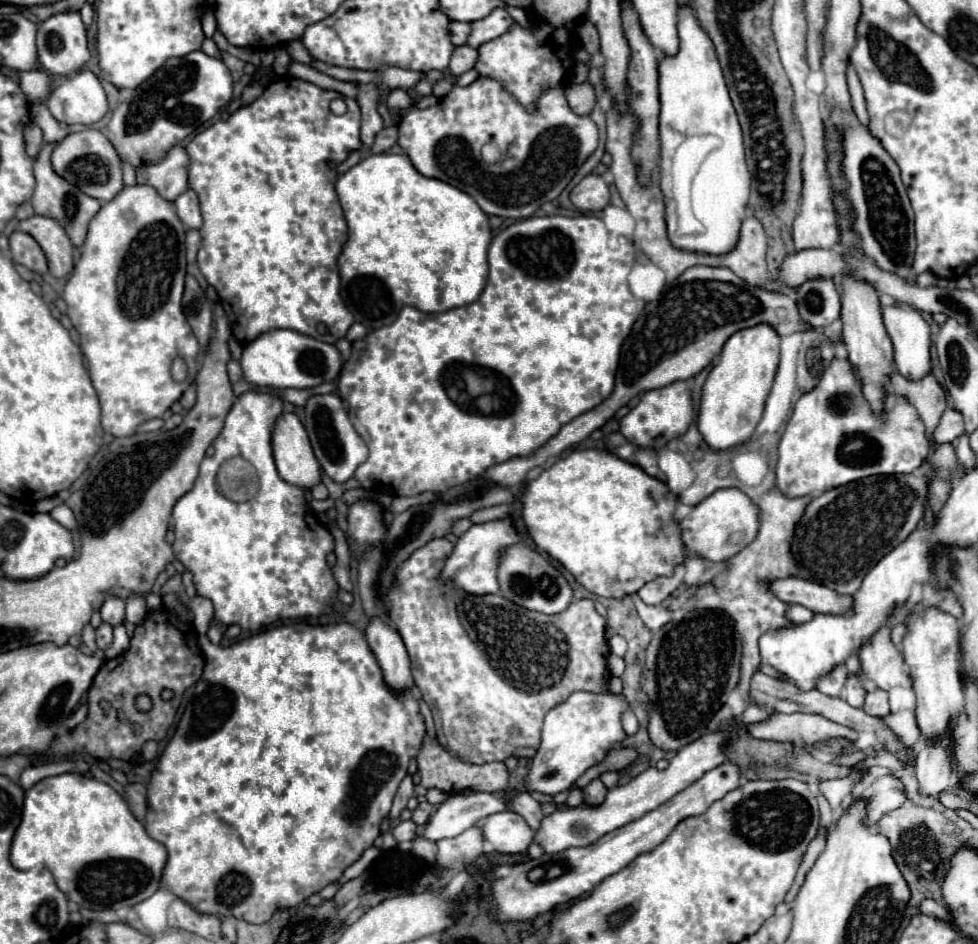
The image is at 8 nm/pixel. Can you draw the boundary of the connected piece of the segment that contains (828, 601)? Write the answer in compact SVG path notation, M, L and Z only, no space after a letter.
M796 577L772 579L772 583L768 583L768 589L786 605L798 603L814 613L846 613L852 601L850 595L842 597L832 589L826 589L824 585L802 581Z

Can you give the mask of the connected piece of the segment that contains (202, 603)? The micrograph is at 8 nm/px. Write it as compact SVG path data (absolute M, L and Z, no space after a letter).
M196 595L192 599L190 609L194 613L194 625L196 625L196 629L200 633L206 633L208 627L210 627L210 623L212 623L212 619L214 619L214 605L212 605L212 601L206 599L206 597Z

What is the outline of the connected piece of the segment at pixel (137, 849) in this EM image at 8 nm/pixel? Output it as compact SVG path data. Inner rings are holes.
M64 773L42 779L26 791L22 823L12 841L10 861L20 871L32 869L34 861L40 861L40 865L50 869L56 885L70 901L86 909L102 911L134 907L154 895L160 889L162 871L166 867L166 847L146 833L144 825L132 815L128 803L110 785L82 775Z

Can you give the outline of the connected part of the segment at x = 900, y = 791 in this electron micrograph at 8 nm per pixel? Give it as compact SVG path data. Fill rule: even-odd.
M892 773L858 787L856 795L868 801L868 825L876 825L882 815L902 807L906 801L904 783Z

